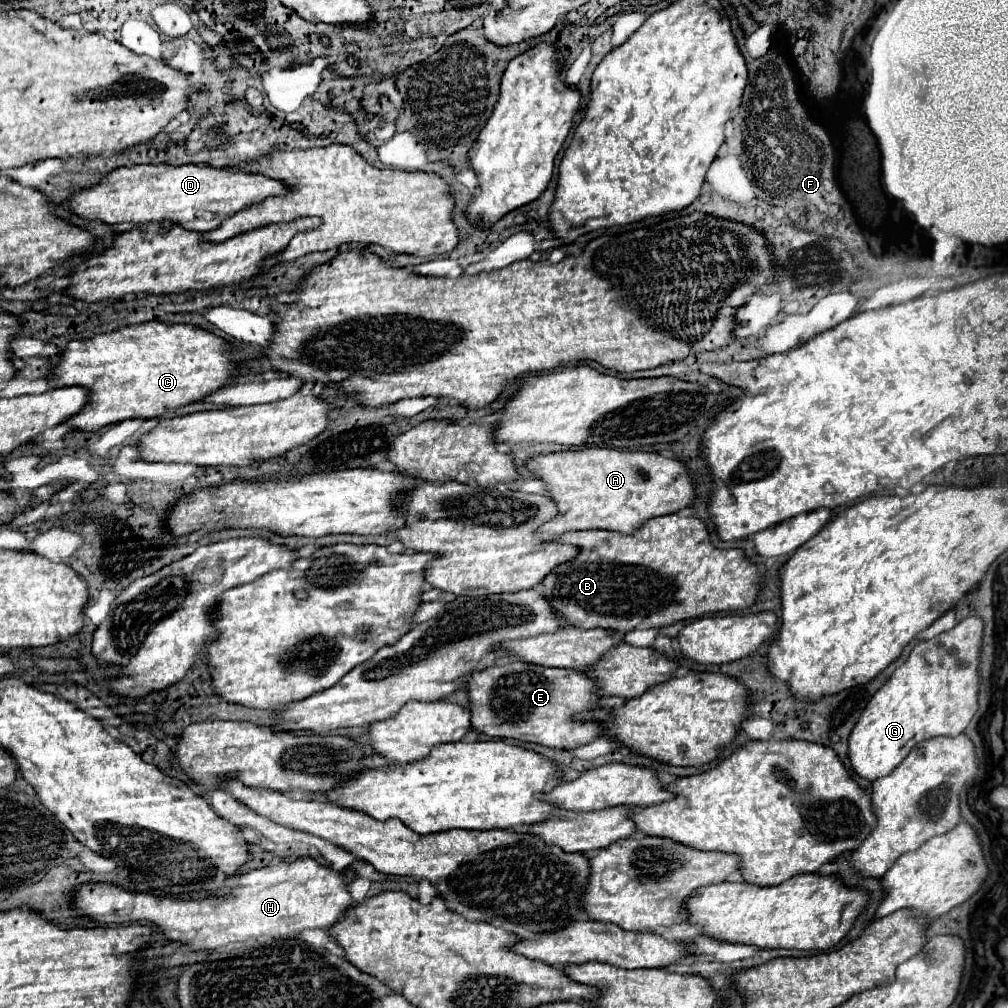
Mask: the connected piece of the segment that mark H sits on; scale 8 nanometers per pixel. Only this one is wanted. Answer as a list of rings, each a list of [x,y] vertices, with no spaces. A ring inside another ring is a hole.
[[[299,857],[291,863],[279,861],[263,869],[249,871],[239,877],[237,887],[225,895],[225,897],[207,897],[203,901],[177,901],[171,897],[155,897],[145,893],[129,893],[121,887],[115,887],[111,883],[99,883],[97,885],[85,885],[79,887],[79,895],[75,895],[75,907],[79,915],[87,915],[101,923],[131,923],[131,921],[151,921],[161,927],[161,931],[171,941],[183,941],[189,943],[193,949],[221,949],[231,943],[241,943],[251,937],[295,937],[297,933],[305,929],[315,927],[333,927],[339,917],[345,915],[347,909],[355,907],[357,901],[353,901],[349,893],[349,881],[353,877],[351,869],[333,869],[321,865],[313,857]]]

